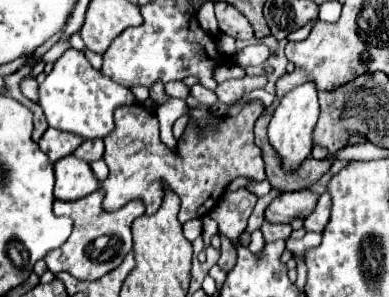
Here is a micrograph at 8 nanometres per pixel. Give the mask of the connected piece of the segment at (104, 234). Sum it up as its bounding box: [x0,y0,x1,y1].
[45,190,145,280]

